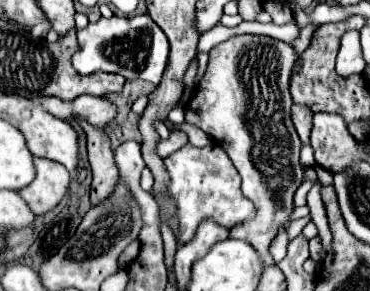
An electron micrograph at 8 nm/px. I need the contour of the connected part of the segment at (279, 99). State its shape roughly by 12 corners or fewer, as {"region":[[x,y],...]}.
{"region":[[263,35],[209,51],[187,123],[239,171],[257,215],[229,231],[265,265],[303,183],[289,81]]}

